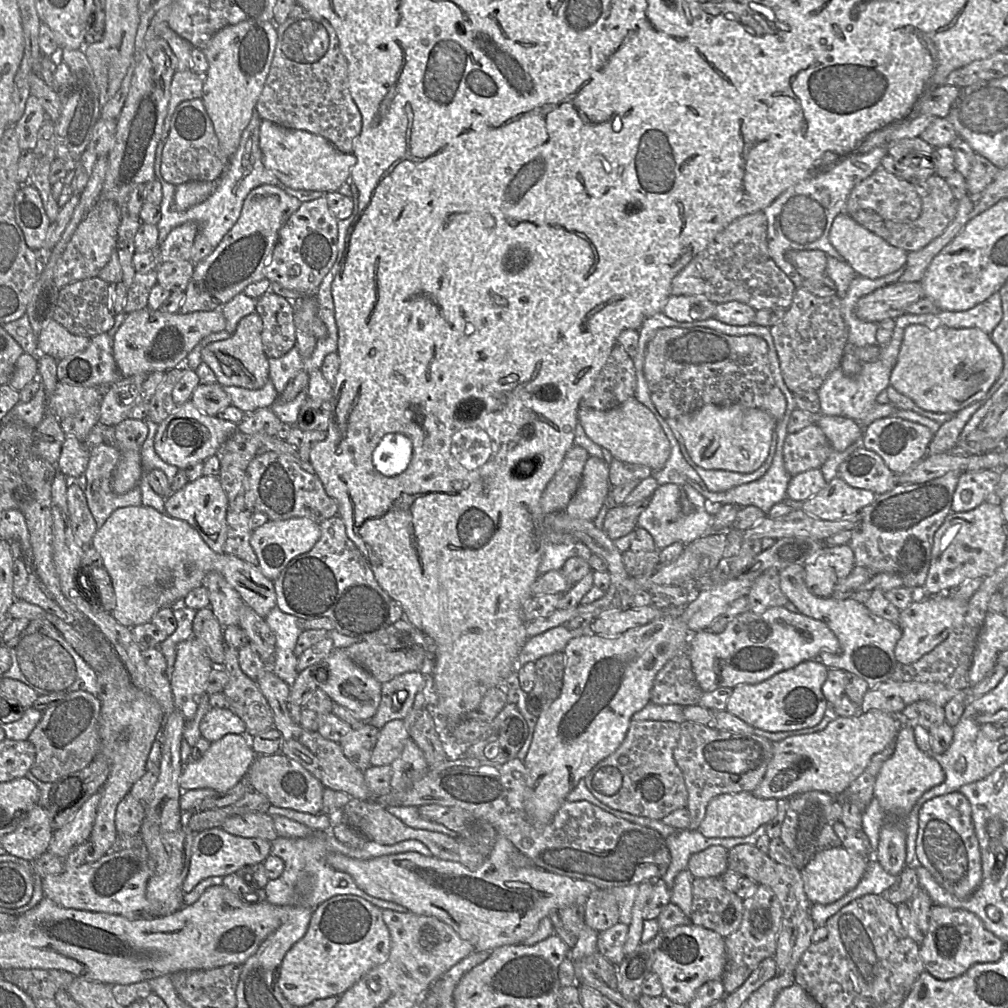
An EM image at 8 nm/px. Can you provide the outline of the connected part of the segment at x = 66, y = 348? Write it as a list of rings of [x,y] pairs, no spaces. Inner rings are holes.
[[[53,319],[45,322],[37,337],[39,353],[62,360],[85,350],[91,338],[74,335]]]

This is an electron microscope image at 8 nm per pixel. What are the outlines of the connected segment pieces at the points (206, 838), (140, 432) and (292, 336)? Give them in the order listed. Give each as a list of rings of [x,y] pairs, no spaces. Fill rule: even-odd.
[[[221,827],[203,830],[193,835],[189,870],[182,884],[184,893],[190,892],[208,877],[224,877],[244,866],[262,863],[271,855],[271,842],[261,838],[244,838],[232,835]]]
[[[126,418],[115,426],[115,443],[119,460],[111,477],[111,490],[125,494],[139,486],[143,477],[141,448],[148,435],[145,420]]]
[[[270,290],[257,299],[255,312],[263,323],[261,340],[269,359],[282,357],[296,344],[295,310],[294,302]]]

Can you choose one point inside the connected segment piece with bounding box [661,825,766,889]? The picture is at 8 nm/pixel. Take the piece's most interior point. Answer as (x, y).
(682, 844)

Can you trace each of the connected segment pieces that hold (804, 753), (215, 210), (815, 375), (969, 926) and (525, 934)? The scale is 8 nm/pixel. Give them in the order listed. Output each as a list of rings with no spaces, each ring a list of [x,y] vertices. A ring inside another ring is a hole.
[[[870,710],[856,716],[837,717],[816,733],[787,737],[774,743],[772,760],[753,793],[763,799],[789,799],[808,791],[837,796],[864,772],[875,754],[896,740],[902,727],[898,715]]]
[[[254,111],[248,124],[241,133],[237,149],[230,158],[226,170],[217,181],[214,193],[204,202],[197,204],[186,211],[177,211],[174,201],[175,185],[159,179],[162,184],[162,200],[160,202],[161,218],[157,223],[159,231],[159,244],[162,243],[172,229],[188,221],[197,223],[198,232],[202,234],[212,247],[218,246],[227,232],[235,225],[240,217],[243,203],[249,192],[261,185],[269,184],[278,186],[301,202],[318,199],[328,192],[295,190],[285,187],[276,176],[263,164],[263,156],[259,146],[259,129],[261,119]]]
[[[803,287],[796,288],[782,320],[770,327],[784,382],[794,394],[818,391],[829,374],[840,366],[848,342],[840,301],[837,295],[818,297]]]
[[[933,905],[929,928],[924,934],[919,954],[924,971],[938,980],[949,980],[964,974],[976,963],[998,961],[1006,949],[1006,944],[989,932],[974,913],[965,909]]]
[[[499,835],[491,854],[475,870],[459,862],[424,856],[417,852],[384,855],[369,860],[329,853],[326,860],[332,868],[351,875],[356,885],[367,894],[395,902],[412,913],[439,919],[453,928],[462,939],[470,942],[475,951],[480,952],[493,951],[505,945],[522,944],[536,931],[541,919],[549,916],[552,911],[558,911],[575,903],[580,896],[589,897],[598,889],[591,882],[572,879],[535,866],[514,867],[510,864],[510,855],[515,852],[517,848],[505,836]]]

